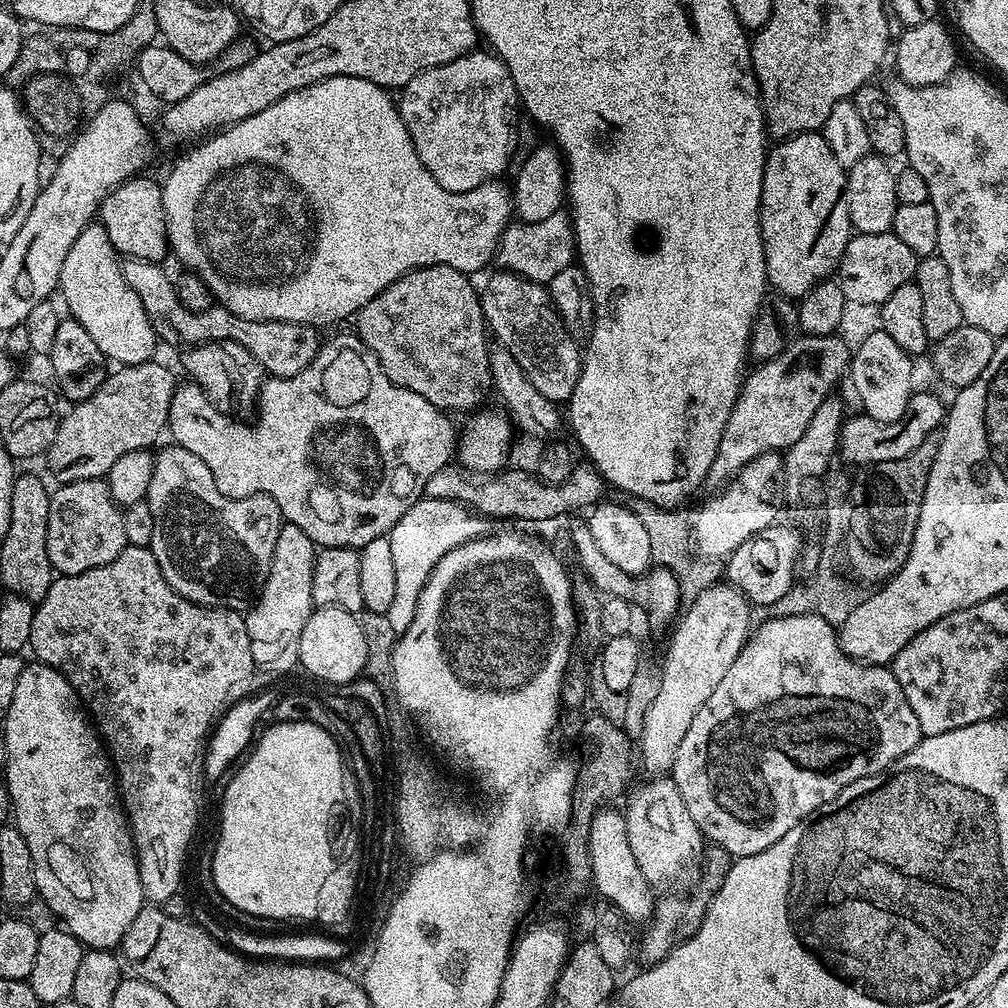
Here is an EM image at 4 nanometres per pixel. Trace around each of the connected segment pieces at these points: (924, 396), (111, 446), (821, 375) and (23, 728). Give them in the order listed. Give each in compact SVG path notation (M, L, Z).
M930 390L913 391L910 402L906 406L906 414L897 418L895 422L878 422L874 418L863 414L857 416L849 415L840 427L840 447L838 449L841 457L845 456L856 466L871 466L878 462L894 462L906 458L910 450L918 450L922 442L930 433L937 431L946 419L946 405L938 402Z
M149 362L147 364L126 364L117 367L115 370L117 372L112 372L104 381L101 379L99 383L96 384L96 392L90 394L90 398L73 403L72 408L68 413L66 411L63 413L62 419L59 421L59 428L57 430L56 437L53 440L51 448L46 453L46 460L48 464L52 467L52 472L57 476L57 481L69 484L75 480L98 480L107 477L110 466L114 466L114 462L118 462L118 458L122 458L122 454L130 454L130 450L142 450L143 448L151 449L153 447L152 443L159 438L160 435L165 435L168 426L168 415L170 414L170 402L174 398L178 387L178 379L167 368L164 364L156 364L157 362Z
M843 335L806 336L793 339L776 357L763 361L758 368L745 375L738 398L734 402L734 410L730 410L730 418L722 430L722 438L716 447L716 457L708 466L703 487L719 490L738 475L754 458L767 452L787 450L791 444L802 438L806 426L810 426L810 418L814 418L818 406L826 402L828 397L837 391L836 383L845 379L850 368L850 344L843 340Z
M39 662L29 663L22 670L22 678L18 678L18 687L14 689L14 702L10 702L8 716L2 721L2 731L6 734L6 754L8 755L6 787L8 795L12 798L14 827L26 838L26 846L30 846L30 858L34 858L34 878L39 899L41 901L44 899L45 906L58 919L64 920L60 921L63 927L77 936L85 949L115 949L123 941L126 930L130 930L130 922L134 922L134 918L138 918L140 911L146 907L146 901L142 890L142 878L138 874L136 845L132 843L132 829L128 827L128 818L118 795L116 774L99 731L94 727L85 705L70 686L68 679L49 664Z

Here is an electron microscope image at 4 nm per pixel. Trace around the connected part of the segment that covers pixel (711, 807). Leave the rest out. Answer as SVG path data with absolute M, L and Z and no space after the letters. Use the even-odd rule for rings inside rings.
M803 612L800 616L766 620L755 627L738 658L734 658L730 670L726 670L722 682L718 682L714 694L710 694L702 710L694 714L694 722L690 722L690 730L686 730L682 737L678 754L674 754L670 779L678 786L678 794L682 794L682 802L686 802L686 810L690 810L690 818L694 818L694 822L700 827L705 841L711 842L717 848L723 848L732 858L753 856L774 846L774 842L778 842L778 838L784 837L789 830L794 830L798 822L821 811L842 789L850 786L850 782L887 772L894 761L910 754L910 750L914 750L921 739L918 718L914 718L914 710L910 710L910 702L906 702L906 694L902 694L902 686L898 686L898 678L894 678L891 667L851 660L840 649L840 638L834 625L813 612Z

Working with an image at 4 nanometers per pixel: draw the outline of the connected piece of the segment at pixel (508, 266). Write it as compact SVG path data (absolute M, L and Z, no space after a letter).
M561 210L550 214L550 218L542 218L542 222L509 223L500 235L500 245L496 248L494 260L503 271L547 286L558 270L573 267L576 260L576 235L572 229L571 215Z

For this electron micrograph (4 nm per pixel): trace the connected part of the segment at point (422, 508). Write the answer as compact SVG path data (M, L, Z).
M422 498L414 502L410 510L402 514L402 518L398 518L398 522L387 535L396 575L394 599L386 614L388 628L393 634L405 632L410 622L414 622L418 598L442 557L466 542L489 535L488 524L489 521L485 517L462 507L456 501L438 498Z

